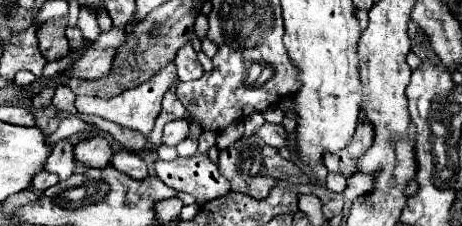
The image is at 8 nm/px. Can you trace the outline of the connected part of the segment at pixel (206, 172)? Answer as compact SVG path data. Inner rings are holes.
M203 153L193 157L177 157L173 161L155 161L157 177L175 191L195 197L197 205L221 197L229 191L229 183L221 177L217 165Z

